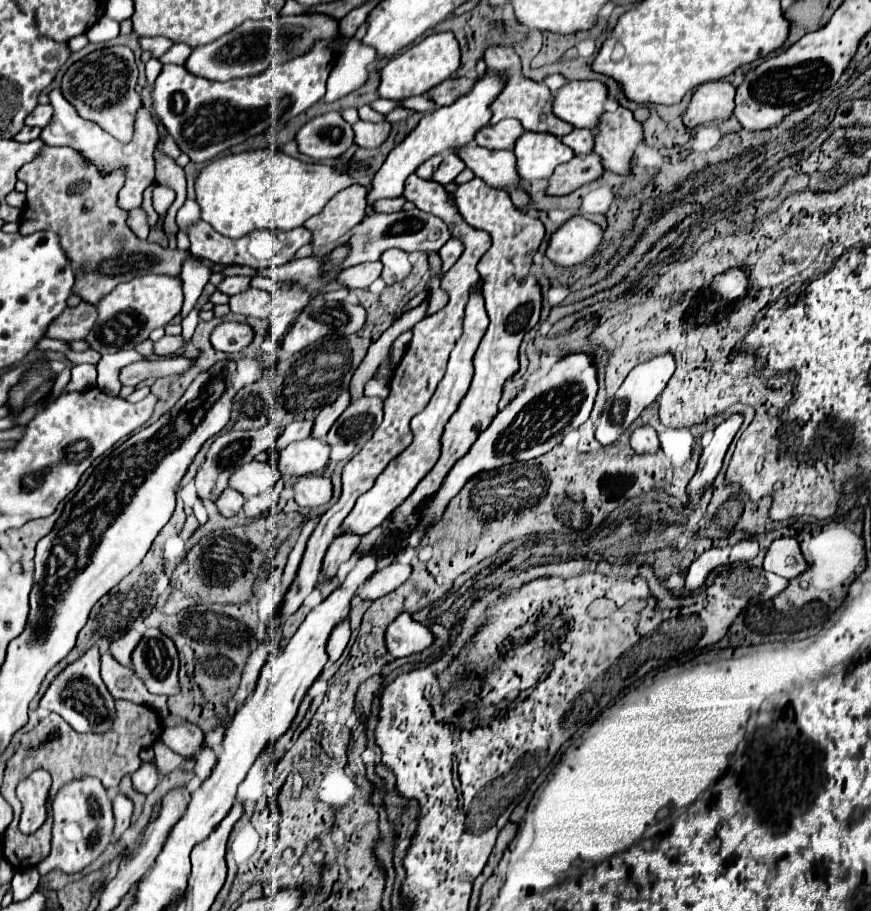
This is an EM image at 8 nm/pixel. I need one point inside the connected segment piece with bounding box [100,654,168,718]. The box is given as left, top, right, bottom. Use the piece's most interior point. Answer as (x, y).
(121, 681)

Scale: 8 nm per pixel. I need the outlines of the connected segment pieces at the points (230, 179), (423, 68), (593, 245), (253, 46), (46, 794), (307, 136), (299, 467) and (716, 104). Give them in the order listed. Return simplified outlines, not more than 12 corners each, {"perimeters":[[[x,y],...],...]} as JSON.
{"perimeters":[[[264,148],[194,178],[200,218],[236,240],[294,230],[352,176]],[[450,32],[430,34],[380,70],[380,98],[424,94],[460,66]],[[582,216],[562,224],[546,254],[572,268],[594,256],[602,228]],[[324,14],[246,20],[194,48],[190,74],[264,72],[338,32]],[[50,774],[18,784],[19,830],[34,834],[48,818]],[[338,112],[308,120],[294,136],[298,152],[330,160],[354,146]],[[318,438],[278,450],[282,476],[316,474],[328,464],[330,446]],[[730,82],[698,86],[682,114],[686,128],[732,116]]]}

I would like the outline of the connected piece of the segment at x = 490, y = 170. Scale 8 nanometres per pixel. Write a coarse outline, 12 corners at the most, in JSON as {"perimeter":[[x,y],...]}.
{"perimeter":[[476,142],[454,154],[492,188],[518,184],[512,150]]}

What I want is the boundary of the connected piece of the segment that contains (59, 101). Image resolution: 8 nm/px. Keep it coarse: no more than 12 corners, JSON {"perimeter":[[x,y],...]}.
{"perimeter":[[60,88],[40,140],[70,146],[100,174],[124,168],[118,208],[142,204],[154,182],[158,126],[142,104],[130,142],[78,116]]}

